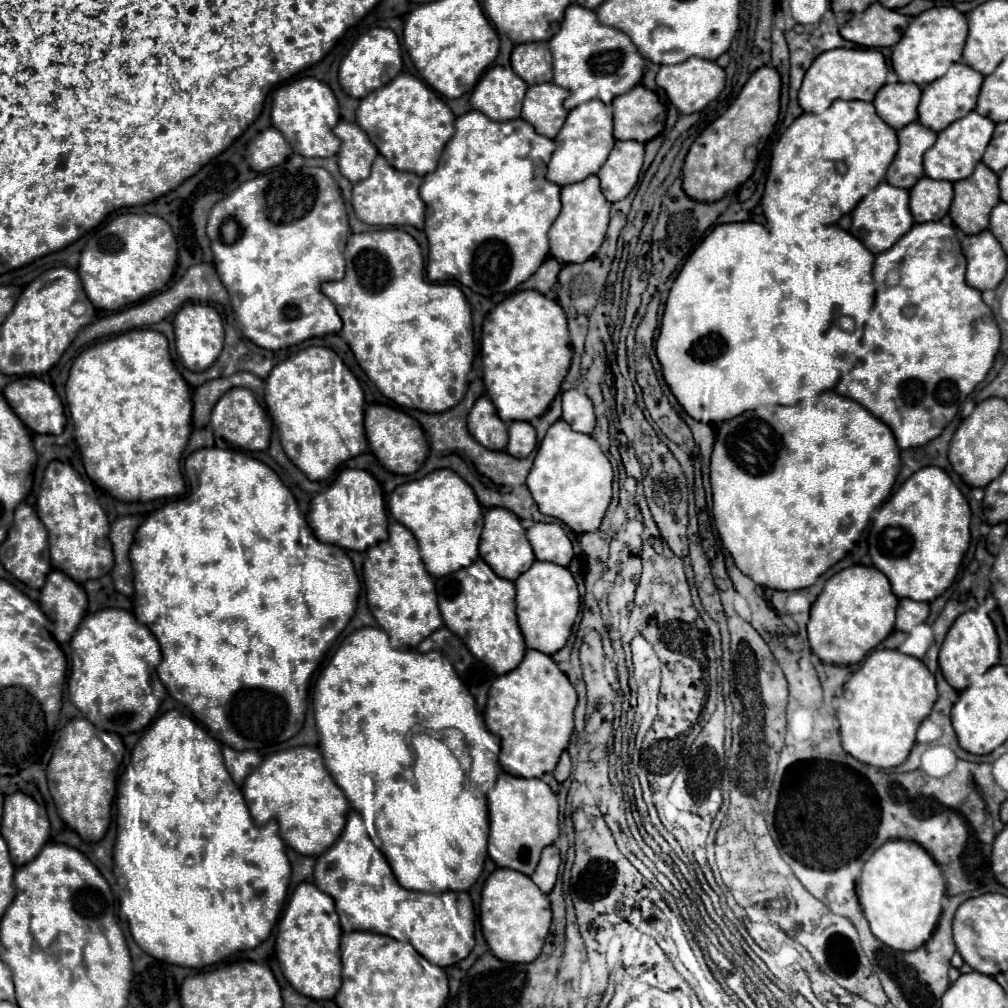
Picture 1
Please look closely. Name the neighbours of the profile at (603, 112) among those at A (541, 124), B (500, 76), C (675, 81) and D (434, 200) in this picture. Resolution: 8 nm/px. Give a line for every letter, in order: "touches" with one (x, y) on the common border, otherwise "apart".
A: touches (562, 126)
B: apart
C: apart
D: touches (547, 165)

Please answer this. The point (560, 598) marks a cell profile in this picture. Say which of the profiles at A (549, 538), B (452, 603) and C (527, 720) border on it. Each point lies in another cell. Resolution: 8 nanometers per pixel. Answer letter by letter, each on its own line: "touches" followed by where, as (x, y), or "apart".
A: touches (553, 562)
B: touches (516, 616)
C: touches (539, 651)

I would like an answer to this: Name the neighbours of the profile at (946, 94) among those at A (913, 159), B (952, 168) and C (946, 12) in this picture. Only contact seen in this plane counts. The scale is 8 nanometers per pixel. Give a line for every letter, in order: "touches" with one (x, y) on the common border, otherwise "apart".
A: touches (926, 126)
B: touches (955, 120)
C: touches (941, 76)

